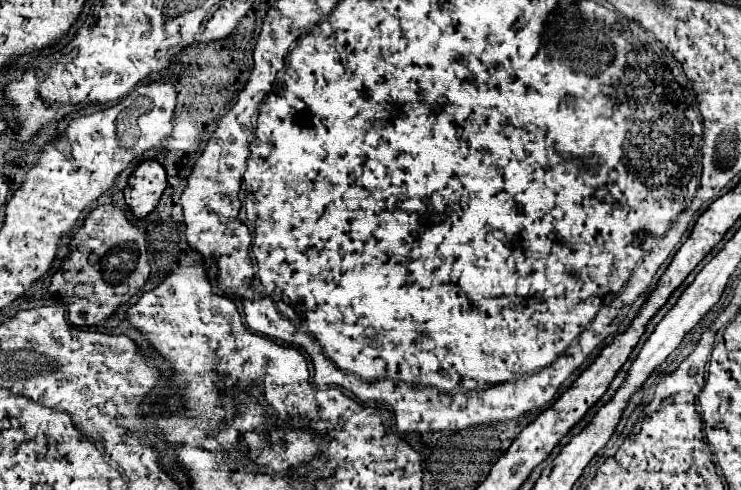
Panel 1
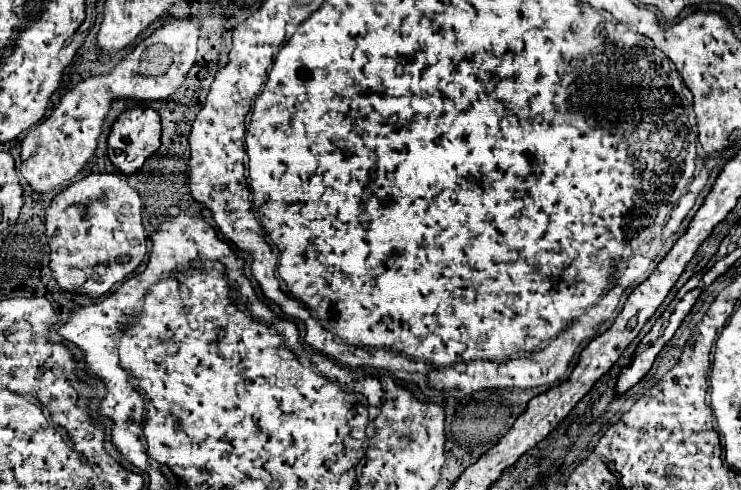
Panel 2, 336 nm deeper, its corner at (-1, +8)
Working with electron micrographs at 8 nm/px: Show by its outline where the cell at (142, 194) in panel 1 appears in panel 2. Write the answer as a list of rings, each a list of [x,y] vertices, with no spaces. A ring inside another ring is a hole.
[[[132,108],[128,112],[124,112],[110,136],[108,136],[108,156],[112,160],[112,164],[124,174],[124,176],[132,176],[134,172],[138,172],[144,162],[154,156],[154,152],[158,152],[160,148],[160,134],[162,134],[162,128],[160,128],[160,116],[150,110],[150,108]]]

